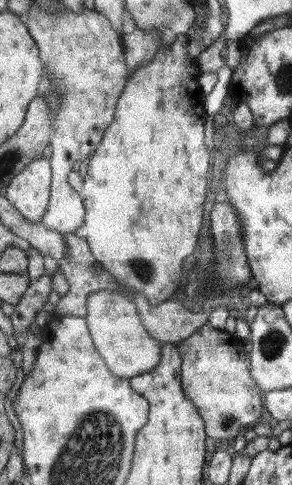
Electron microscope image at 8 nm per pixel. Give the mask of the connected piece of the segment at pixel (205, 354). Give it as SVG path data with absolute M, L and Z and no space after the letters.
M193 333L177 346L180 357L180 384L184 395L195 405L203 422L204 433L216 442L235 438L243 426L259 420L261 414L260 388L249 374L248 353L242 343L237 350L229 340L217 334Z

